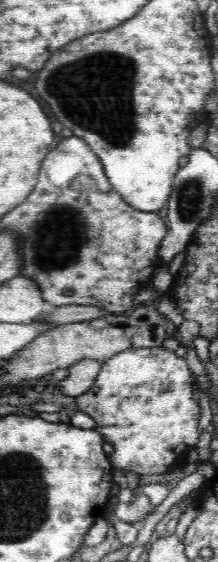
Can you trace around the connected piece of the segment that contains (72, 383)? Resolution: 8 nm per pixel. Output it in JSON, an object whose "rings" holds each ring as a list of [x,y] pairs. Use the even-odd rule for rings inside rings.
{"rings":[[[82,359],[68,367],[68,377],[62,379],[55,387],[66,396],[78,398],[93,387],[98,368],[99,363],[95,359]]]}

